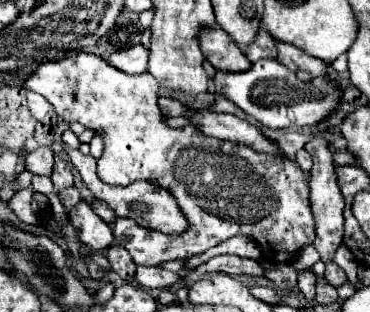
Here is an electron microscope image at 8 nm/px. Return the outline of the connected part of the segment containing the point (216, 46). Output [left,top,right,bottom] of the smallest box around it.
[200,28,252,72]

